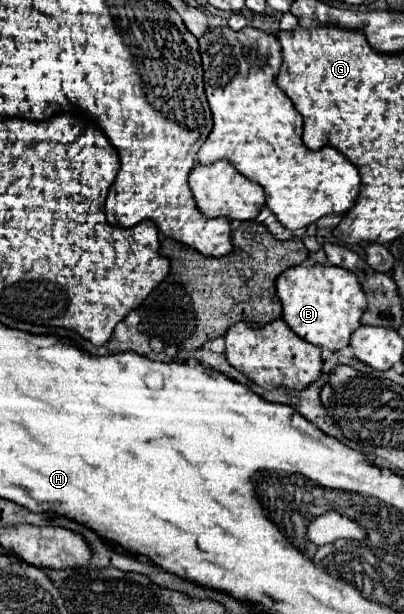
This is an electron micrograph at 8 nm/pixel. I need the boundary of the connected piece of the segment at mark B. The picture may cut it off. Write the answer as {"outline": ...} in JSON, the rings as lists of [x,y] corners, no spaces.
{"outline":[[[324,264],[284,270],[276,280],[276,294],[284,306],[282,318],[286,324],[306,342],[334,352],[348,346],[350,334],[360,326],[360,318],[368,306],[368,298],[362,294],[354,272]]]}

